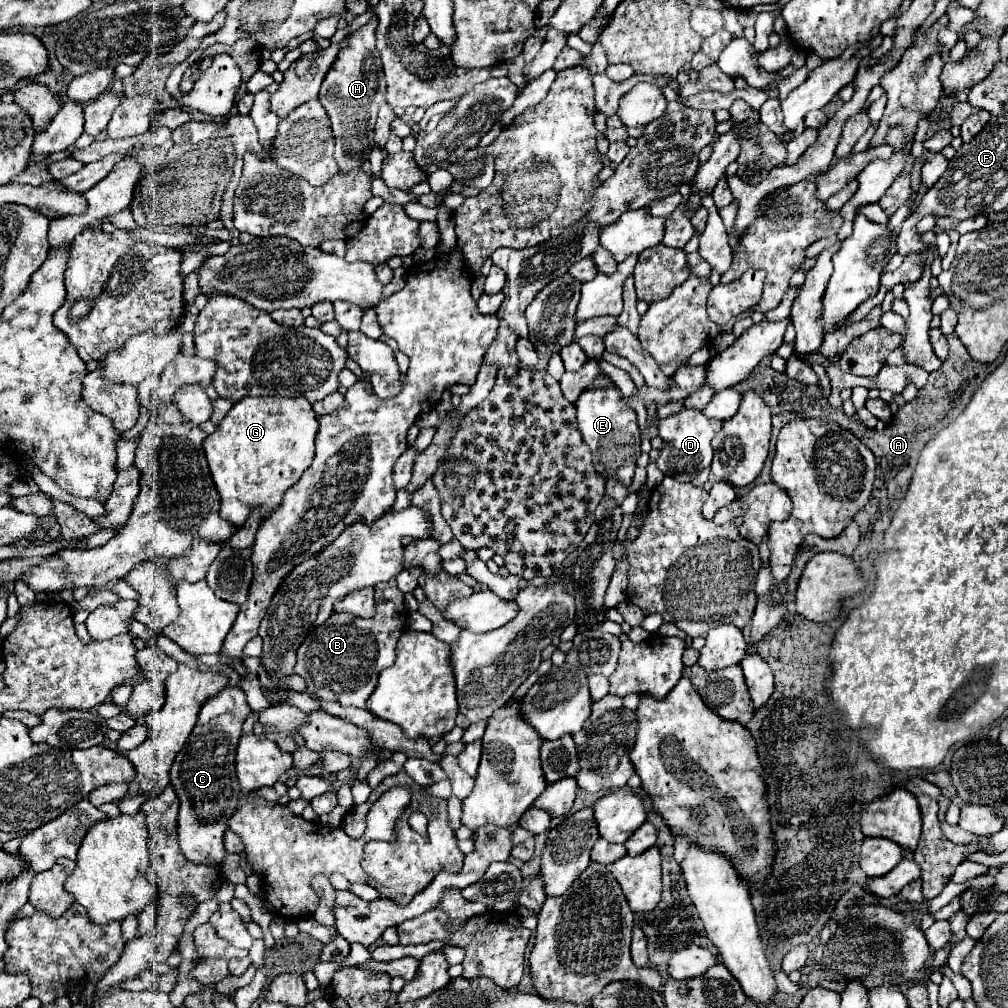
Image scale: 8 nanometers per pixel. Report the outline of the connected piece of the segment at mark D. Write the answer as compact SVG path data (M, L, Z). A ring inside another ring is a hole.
M681 409L677 415L671 415L667 419L659 421L659 437L663 439L663 449L657 459L657 467L677 481L693 481L705 467L711 465L713 459L713 447L711 439L721 429L723 421L709 419L701 411L695 409Z

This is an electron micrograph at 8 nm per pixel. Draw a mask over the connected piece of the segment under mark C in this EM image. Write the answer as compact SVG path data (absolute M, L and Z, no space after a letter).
M225 687L215 693L215 697L203 703L197 725L171 767L171 787L181 803L177 821L179 847L187 861L195 865L221 867L225 861L227 851L223 845L223 835L229 829L229 817L239 807L241 795L235 779L235 749L249 711L245 693L239 687Z

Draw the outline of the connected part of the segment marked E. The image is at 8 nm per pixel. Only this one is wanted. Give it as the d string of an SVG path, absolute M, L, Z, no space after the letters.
M599 379L593 387L583 391L581 397L575 401L575 407L577 407L577 429L591 449L595 471L607 479L617 477L617 481L623 487L631 487L637 459L641 455L641 437L635 411L621 401L619 389L609 379Z

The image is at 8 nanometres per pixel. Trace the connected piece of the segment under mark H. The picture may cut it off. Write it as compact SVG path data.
M373 17L367 25L351 35L349 47L339 51L339 57L329 69L319 93L319 101L331 119L331 129L335 137L333 157L341 173L361 169L361 163L369 159L369 153L375 147L371 129L375 125L381 103L385 103L385 75L381 69L381 57L375 49L375 27L377 19Z

